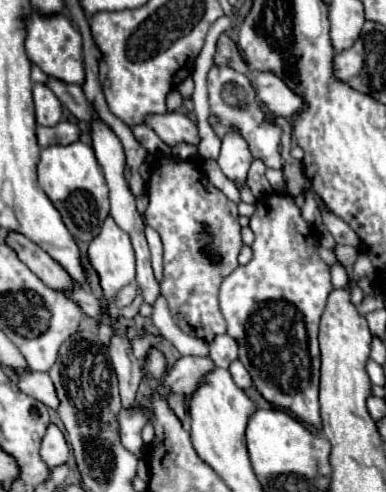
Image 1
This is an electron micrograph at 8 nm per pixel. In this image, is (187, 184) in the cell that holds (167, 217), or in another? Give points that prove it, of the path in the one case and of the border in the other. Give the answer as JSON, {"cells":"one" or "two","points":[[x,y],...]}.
{"cells":"one","points":[[172,200]]}

